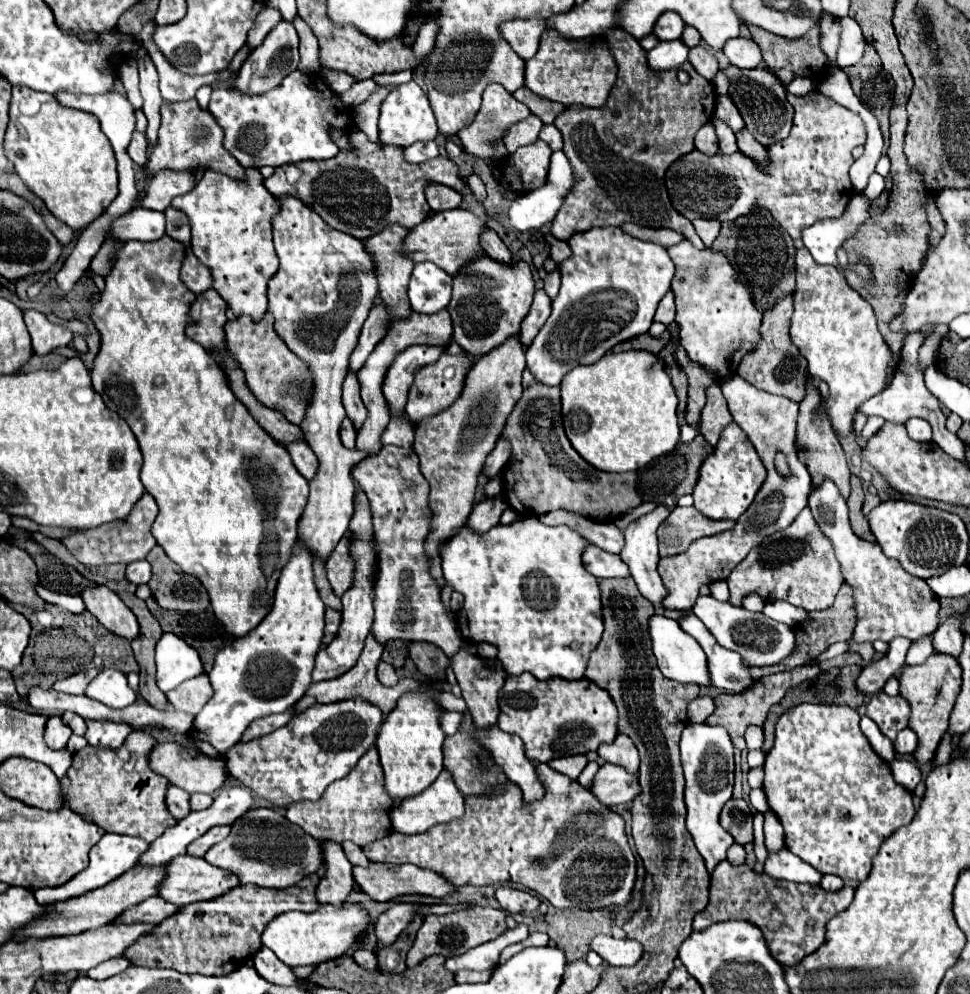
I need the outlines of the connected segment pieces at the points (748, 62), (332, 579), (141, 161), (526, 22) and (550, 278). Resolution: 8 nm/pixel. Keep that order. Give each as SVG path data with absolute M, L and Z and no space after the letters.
M744 37L730 39L724 45L724 53L730 59L730 63L736 67L752 69L752 67L758 67L762 63L760 47L752 39L744 39Z
M346 533L326 561L326 577L338 597L342 597L342 593L354 585L354 571L356 565L350 555L350 533Z
M138 131L134 133L134 137L128 145L128 155L132 157L132 161L136 165L140 165L140 167L146 165L146 161L148 161L148 141L146 141L144 133L138 133Z
M512 19L500 27L504 39L522 59L530 59L538 51L540 37L546 29L546 19Z
M557 265L555 270L548 273L544 279L543 289L545 290L547 295L550 297L551 301L553 301L555 297L557 296L559 292L559 288L560 288L560 283L561 283L561 275Z

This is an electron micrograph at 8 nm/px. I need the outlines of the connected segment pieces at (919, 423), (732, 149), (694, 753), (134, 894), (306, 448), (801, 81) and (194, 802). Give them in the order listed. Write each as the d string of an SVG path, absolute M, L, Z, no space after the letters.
M908 419L906 431L916 441L932 441L932 429L930 429L928 421L924 421L924 419Z
M712 119L714 123L714 129L716 129L716 137L718 137L718 143L720 143L720 153L736 153L738 151L738 145L736 145L736 137L732 133L732 129L728 129L728 125L724 125L724 121L720 119Z
M688 723L680 737L680 759L686 779L686 829L694 837L694 843L704 857L708 873L712 873L712 869L726 859L726 851L734 843L732 835L724 827L720 827L718 821L722 805L732 797L734 785L734 747L728 731L720 725L712 727L706 723Z
M136 865L134 869L130 869L128 873L120 875L118 879L114 879L112 883L108 883L100 889L94 889L94 891L84 893L80 897L72 897L72 899L66 899L62 903L54 903L54 905L44 907L44 909L48 909L48 913L44 915L44 921L36 921L36 925L28 925L28 929L24 929L24 933L20 933L20 937L16 937L16 941L26 941L30 937L76 935L76 933L82 933L86 929L96 929L100 925L112 923L126 909L142 903L148 897L154 897L158 893L158 887L164 881L164 877L166 877L166 865L158 865L158 867Z
M298 441L298 443L290 443L286 447L292 455L292 461L294 461L294 467L298 469L298 473L310 481L318 471L318 457L310 449L310 445L304 441Z
M797 77L786 89L794 95L806 95L810 91L815 90L815 80L810 77Z
M194 793L192 799L190 799L190 805L192 805L192 811L202 811L202 809L208 809L214 801L214 795L204 795L204 793Z

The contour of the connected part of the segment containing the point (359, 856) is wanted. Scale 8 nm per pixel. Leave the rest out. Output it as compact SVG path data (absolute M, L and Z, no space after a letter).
M344 841L344 843L342 843L342 849L344 849L344 855L348 857L348 861L350 861L352 865L360 865L360 867L370 865L370 861L368 861L368 857L364 855L362 847L358 847L356 843L352 843L352 841Z

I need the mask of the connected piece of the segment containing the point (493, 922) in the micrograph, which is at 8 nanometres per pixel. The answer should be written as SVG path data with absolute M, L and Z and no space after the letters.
M472 905L464 911L456 911L456 913L446 913L446 915L430 915L424 917L422 927L416 933L414 945L408 951L408 967L416 967L422 959L430 957L430 955L444 955L444 957L456 957L466 953L472 947L478 947L498 935L502 935L506 931L506 913L502 909L494 909L494 907L480 907L480 905Z

